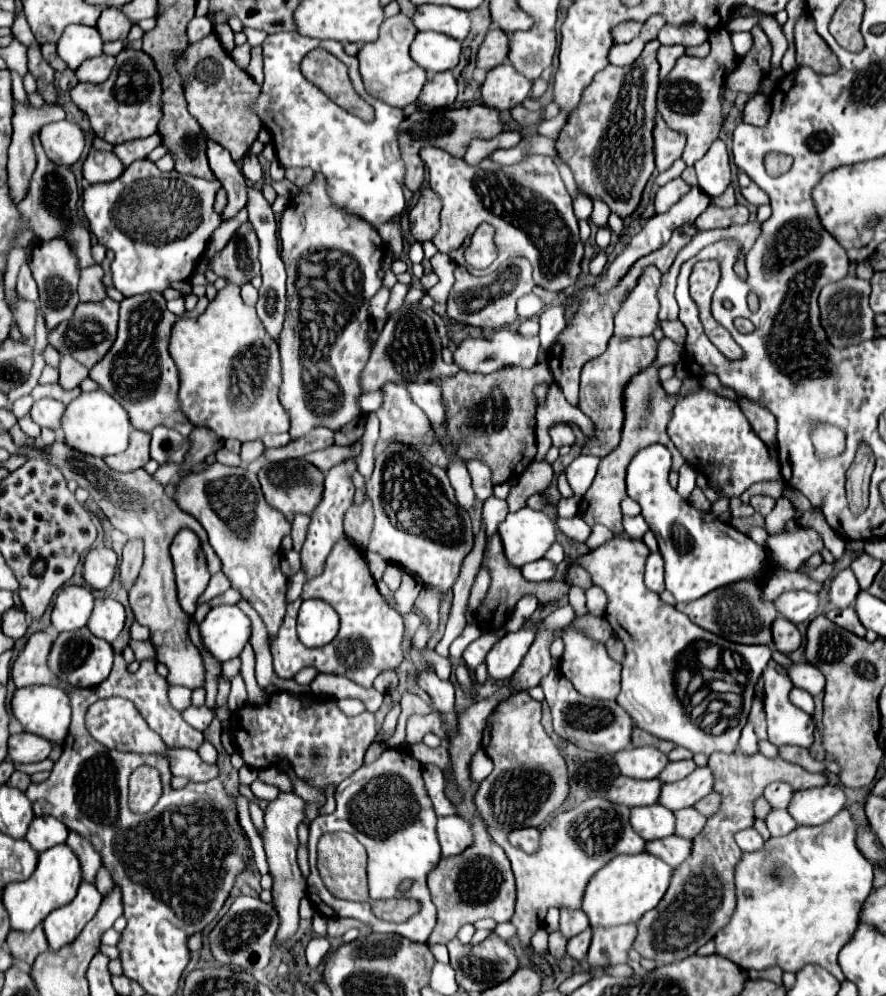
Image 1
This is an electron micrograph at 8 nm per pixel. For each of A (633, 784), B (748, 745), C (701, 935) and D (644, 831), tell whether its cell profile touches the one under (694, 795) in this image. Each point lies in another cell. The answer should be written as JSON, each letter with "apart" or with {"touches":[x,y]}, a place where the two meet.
{"A":{"touches":[660,793]},"B":"apart","C":{"touches":[713,776]},"D":{"touches":[666,807]}}

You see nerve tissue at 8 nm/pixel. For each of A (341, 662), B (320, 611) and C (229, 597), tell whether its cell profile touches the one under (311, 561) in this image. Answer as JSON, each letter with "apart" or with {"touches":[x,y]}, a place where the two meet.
{"A":{"touches":[326,560]},"B":"apart","C":"apart"}

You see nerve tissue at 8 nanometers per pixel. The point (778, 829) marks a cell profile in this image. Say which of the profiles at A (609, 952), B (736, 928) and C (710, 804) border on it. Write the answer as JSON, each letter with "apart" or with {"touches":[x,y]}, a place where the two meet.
{"A":"apart","B":{"touches":[786,834]},"C":"apart"}

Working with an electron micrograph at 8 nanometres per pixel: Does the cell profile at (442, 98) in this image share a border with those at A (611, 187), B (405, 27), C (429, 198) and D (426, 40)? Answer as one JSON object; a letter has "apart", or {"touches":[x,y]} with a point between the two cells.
{"A":"apart","B":{"touches":[422,88]},"C":"apart","D":{"touches":[441,71]}}

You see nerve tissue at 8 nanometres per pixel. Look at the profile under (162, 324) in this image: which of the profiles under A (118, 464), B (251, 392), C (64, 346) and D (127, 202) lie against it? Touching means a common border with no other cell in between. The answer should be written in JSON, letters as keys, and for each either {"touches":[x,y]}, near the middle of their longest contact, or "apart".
{"A":{"touches":[141,430]},"B":{"touches":[179,375]},"C":{"touches":[113,341]},"D":{"touches":[145,293]}}

